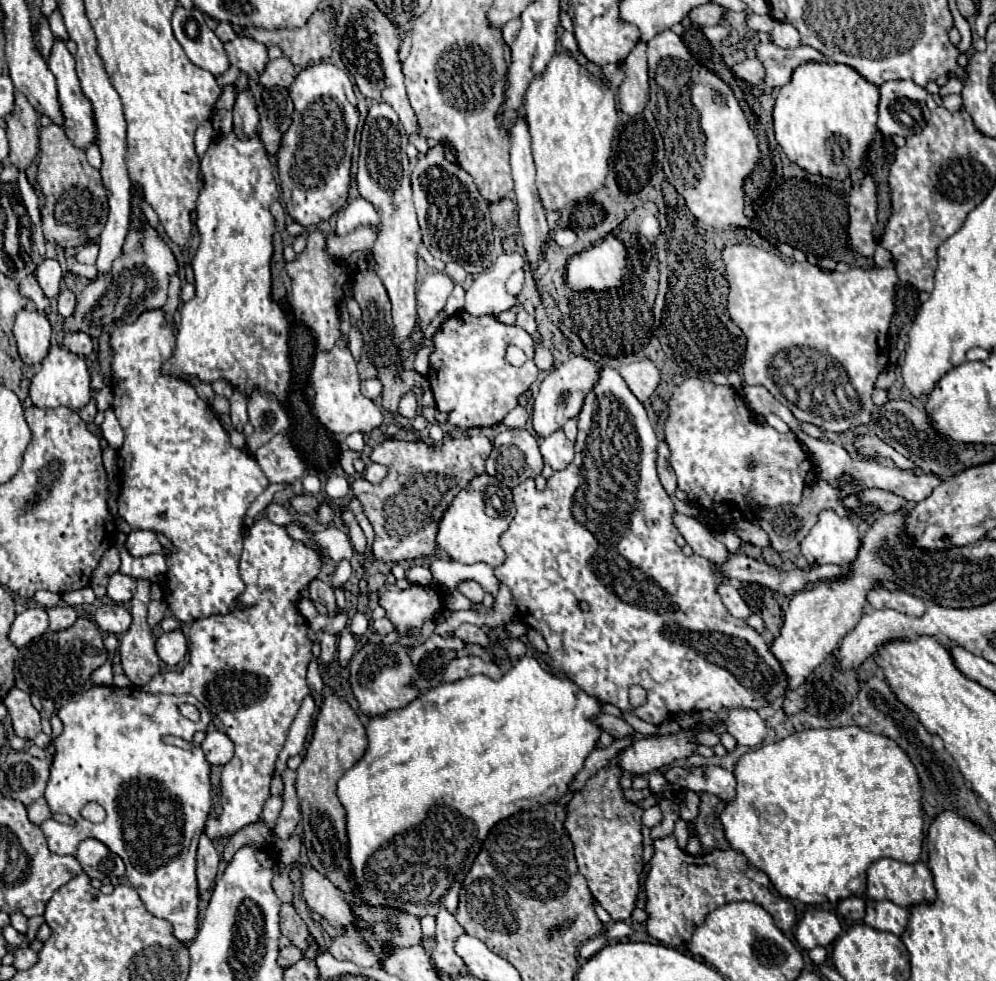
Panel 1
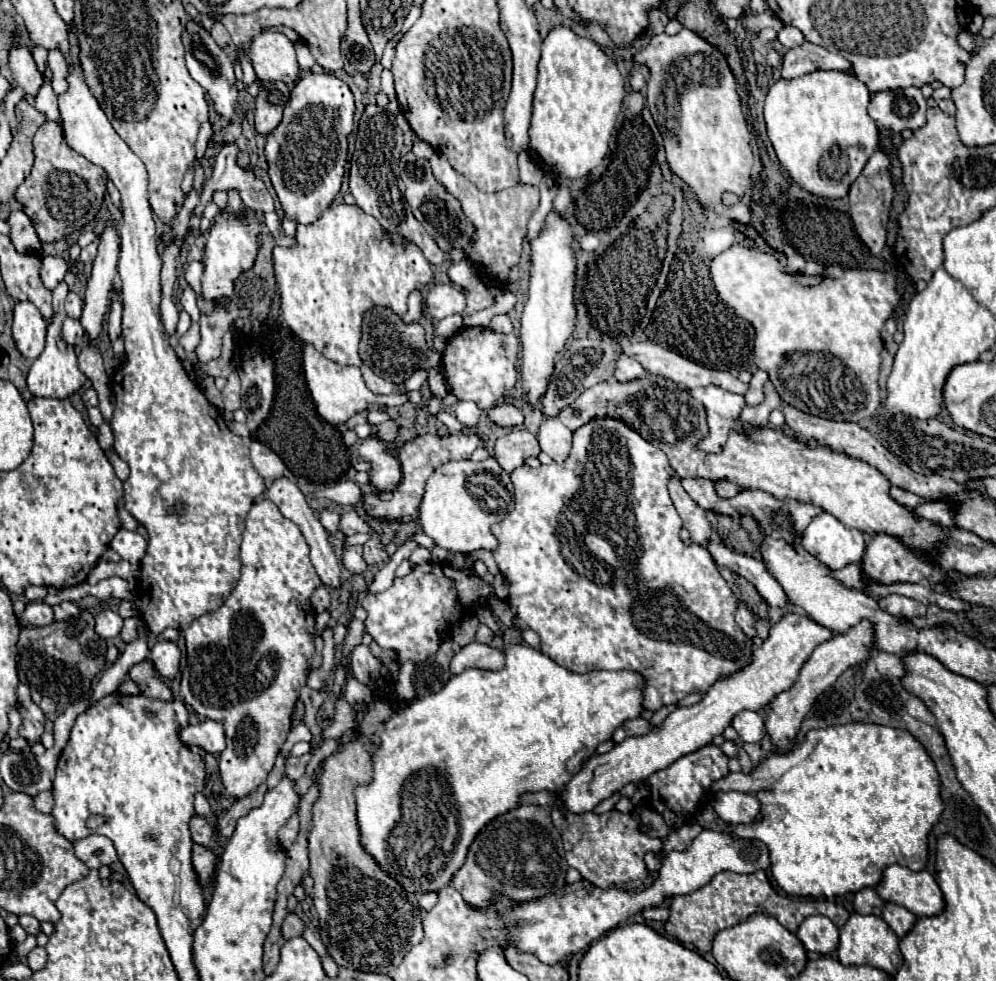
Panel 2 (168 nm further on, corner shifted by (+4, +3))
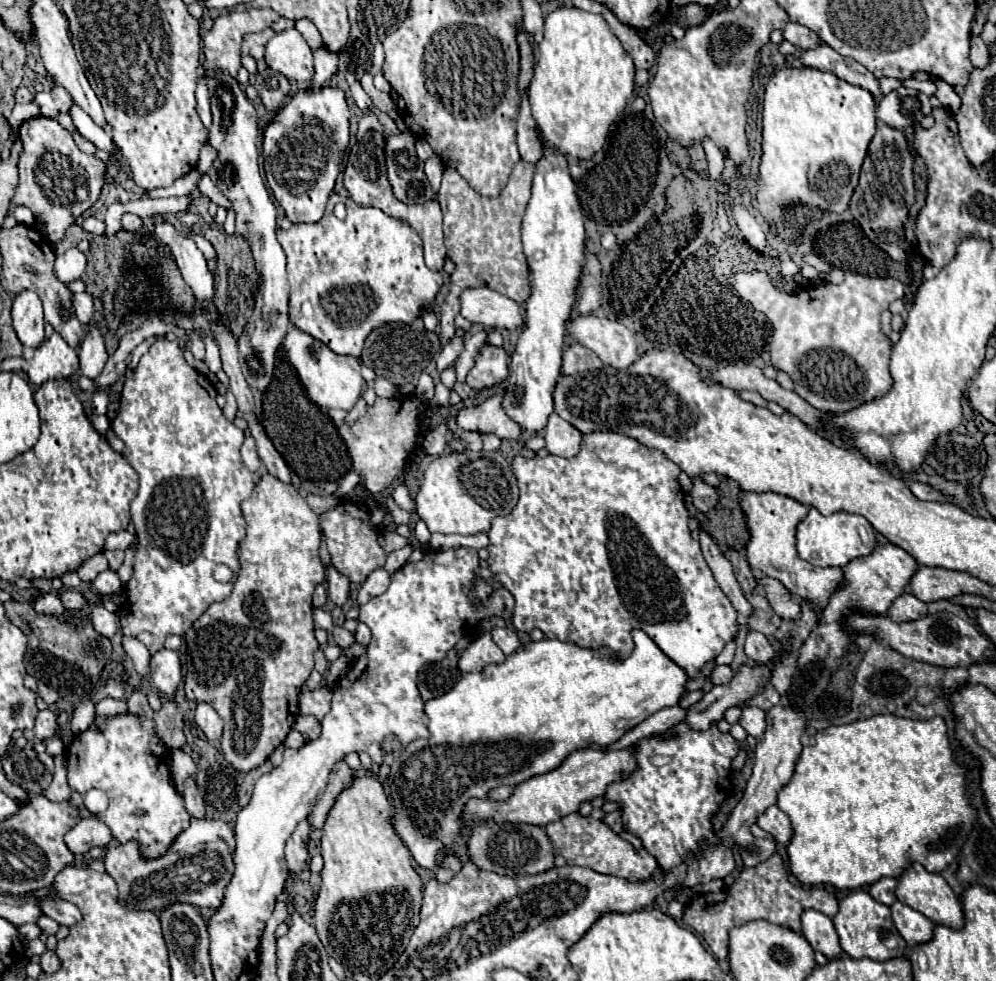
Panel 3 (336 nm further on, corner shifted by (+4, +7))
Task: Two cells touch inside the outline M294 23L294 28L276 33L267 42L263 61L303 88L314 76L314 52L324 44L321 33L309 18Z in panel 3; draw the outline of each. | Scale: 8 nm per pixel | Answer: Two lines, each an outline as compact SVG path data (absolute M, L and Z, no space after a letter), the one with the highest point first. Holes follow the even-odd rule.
M309 18L294 20L294 23L294 29L297 29L297 31L303 35L303 38L305 38L305 41L309 44L312 52L315 52L317 49L324 46L321 33L319 33L317 27L312 23L312 21L310 21Z
M297 29L276 33L267 42L266 65L303 88L314 76L314 52Z

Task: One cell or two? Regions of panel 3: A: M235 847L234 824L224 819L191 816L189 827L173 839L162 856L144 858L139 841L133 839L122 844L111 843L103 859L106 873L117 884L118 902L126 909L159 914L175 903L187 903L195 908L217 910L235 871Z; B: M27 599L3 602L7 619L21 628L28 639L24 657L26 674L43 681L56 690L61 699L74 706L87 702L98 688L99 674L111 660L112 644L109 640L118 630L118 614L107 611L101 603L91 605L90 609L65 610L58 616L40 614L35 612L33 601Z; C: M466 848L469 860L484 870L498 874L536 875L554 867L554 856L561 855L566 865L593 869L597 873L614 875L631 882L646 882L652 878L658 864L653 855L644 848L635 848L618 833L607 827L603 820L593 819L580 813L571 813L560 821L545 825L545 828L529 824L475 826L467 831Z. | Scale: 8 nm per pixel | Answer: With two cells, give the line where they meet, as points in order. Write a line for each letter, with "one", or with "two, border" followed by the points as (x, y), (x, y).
A: one
B: two, border (90, 609), (89, 616), (92, 626), (109, 639)
C: two, border (544, 828), (543, 830), (554, 855)

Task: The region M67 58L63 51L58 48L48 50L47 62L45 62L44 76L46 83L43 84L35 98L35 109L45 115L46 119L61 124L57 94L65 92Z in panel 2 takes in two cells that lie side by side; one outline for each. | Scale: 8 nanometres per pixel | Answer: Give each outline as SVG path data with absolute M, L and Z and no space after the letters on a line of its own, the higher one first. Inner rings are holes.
M58 48L48 50L48 65L53 73L52 87L56 94L65 92L67 86L66 82L66 67L68 65L67 58L63 51Z
M45 62L44 76L46 78L46 83L43 84L39 93L37 93L35 98L35 109L39 113L45 115L46 119L59 122L61 124L57 94L52 87L53 73Z

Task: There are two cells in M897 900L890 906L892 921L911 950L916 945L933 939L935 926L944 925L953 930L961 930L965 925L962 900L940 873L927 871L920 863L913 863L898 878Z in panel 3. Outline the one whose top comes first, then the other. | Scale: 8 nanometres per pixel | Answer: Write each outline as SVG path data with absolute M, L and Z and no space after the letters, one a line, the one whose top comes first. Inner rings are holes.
M913 863L898 878L896 887L897 900L919 911L937 925L944 925L953 930L961 930L965 925L962 900L955 895L953 888L940 873L927 871L920 863Z
M899 900L894 901L890 908L892 921L910 950L916 945L933 939L935 923L927 919L925 915L911 909Z

